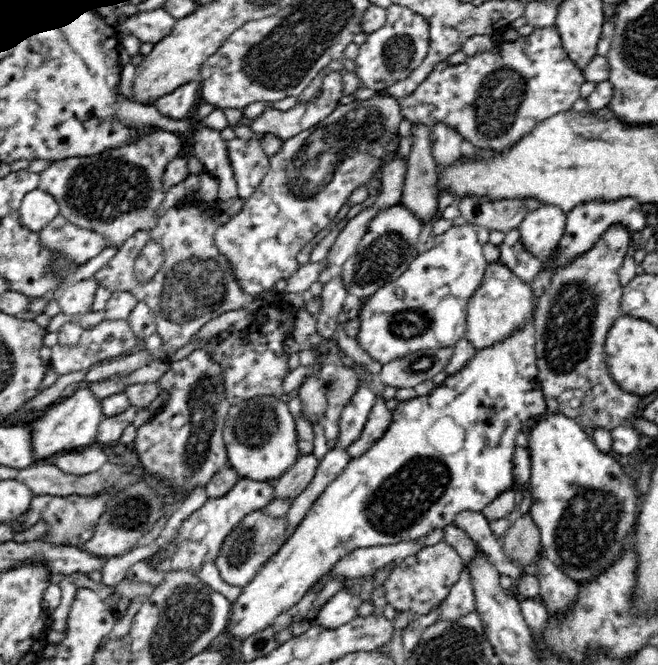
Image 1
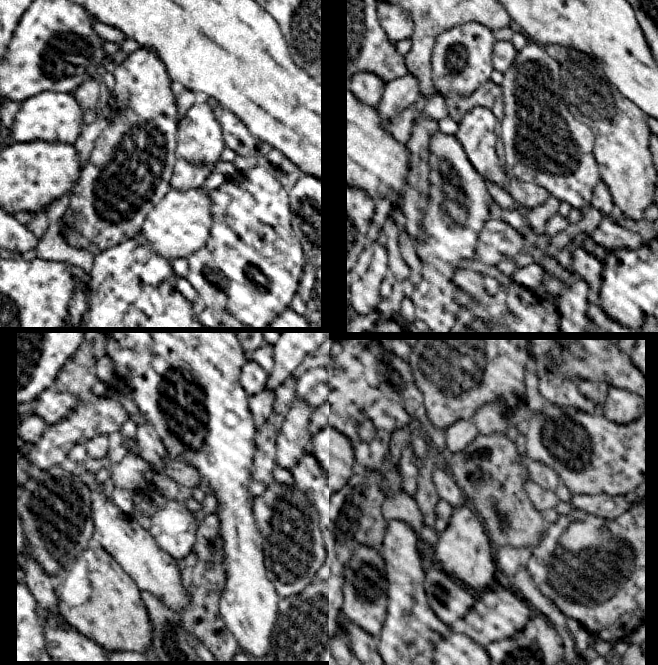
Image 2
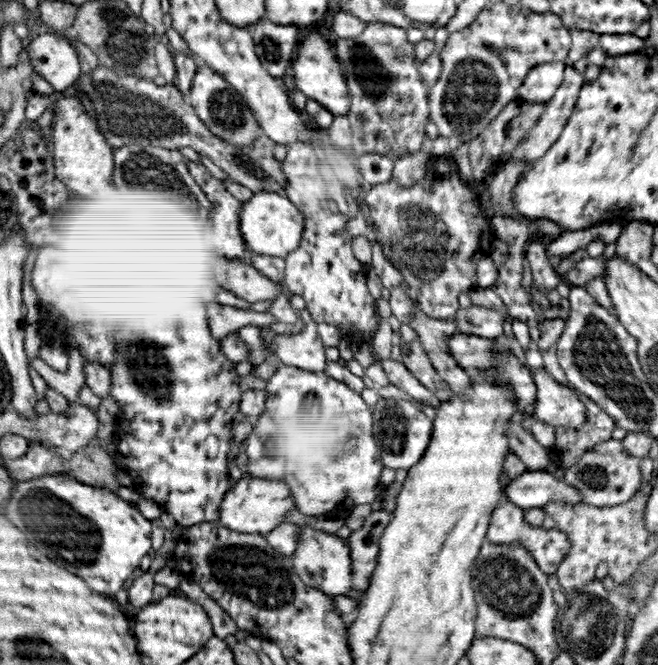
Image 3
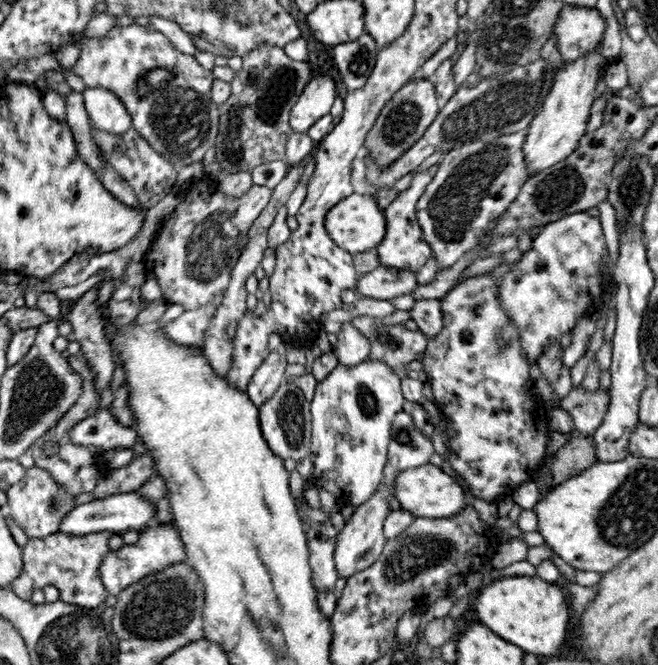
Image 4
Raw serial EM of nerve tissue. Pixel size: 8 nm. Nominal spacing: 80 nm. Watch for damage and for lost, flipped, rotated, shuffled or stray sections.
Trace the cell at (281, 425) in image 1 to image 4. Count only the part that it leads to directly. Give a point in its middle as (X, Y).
(355, 225)

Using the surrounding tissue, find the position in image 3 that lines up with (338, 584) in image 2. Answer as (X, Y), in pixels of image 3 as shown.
(200, 119)

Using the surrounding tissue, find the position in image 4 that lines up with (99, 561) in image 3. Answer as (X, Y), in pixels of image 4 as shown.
(596, 540)

